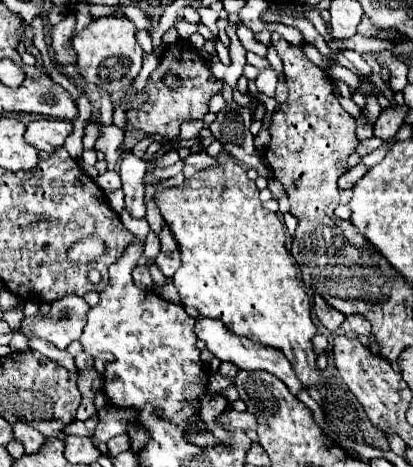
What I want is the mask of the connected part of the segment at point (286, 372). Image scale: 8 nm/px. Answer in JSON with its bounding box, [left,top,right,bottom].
[196,315,302,395]

